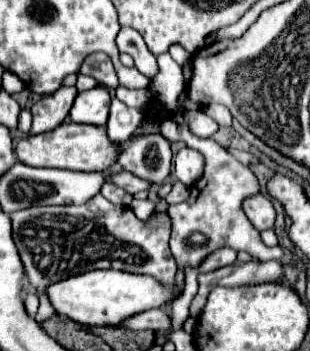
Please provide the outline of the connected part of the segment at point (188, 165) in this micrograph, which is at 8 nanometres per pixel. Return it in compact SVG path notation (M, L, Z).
M182 148L174 158L176 176L186 186L192 186L192 182L196 182L200 178L202 168L204 168L204 158L200 156L200 152L196 152L192 148Z

